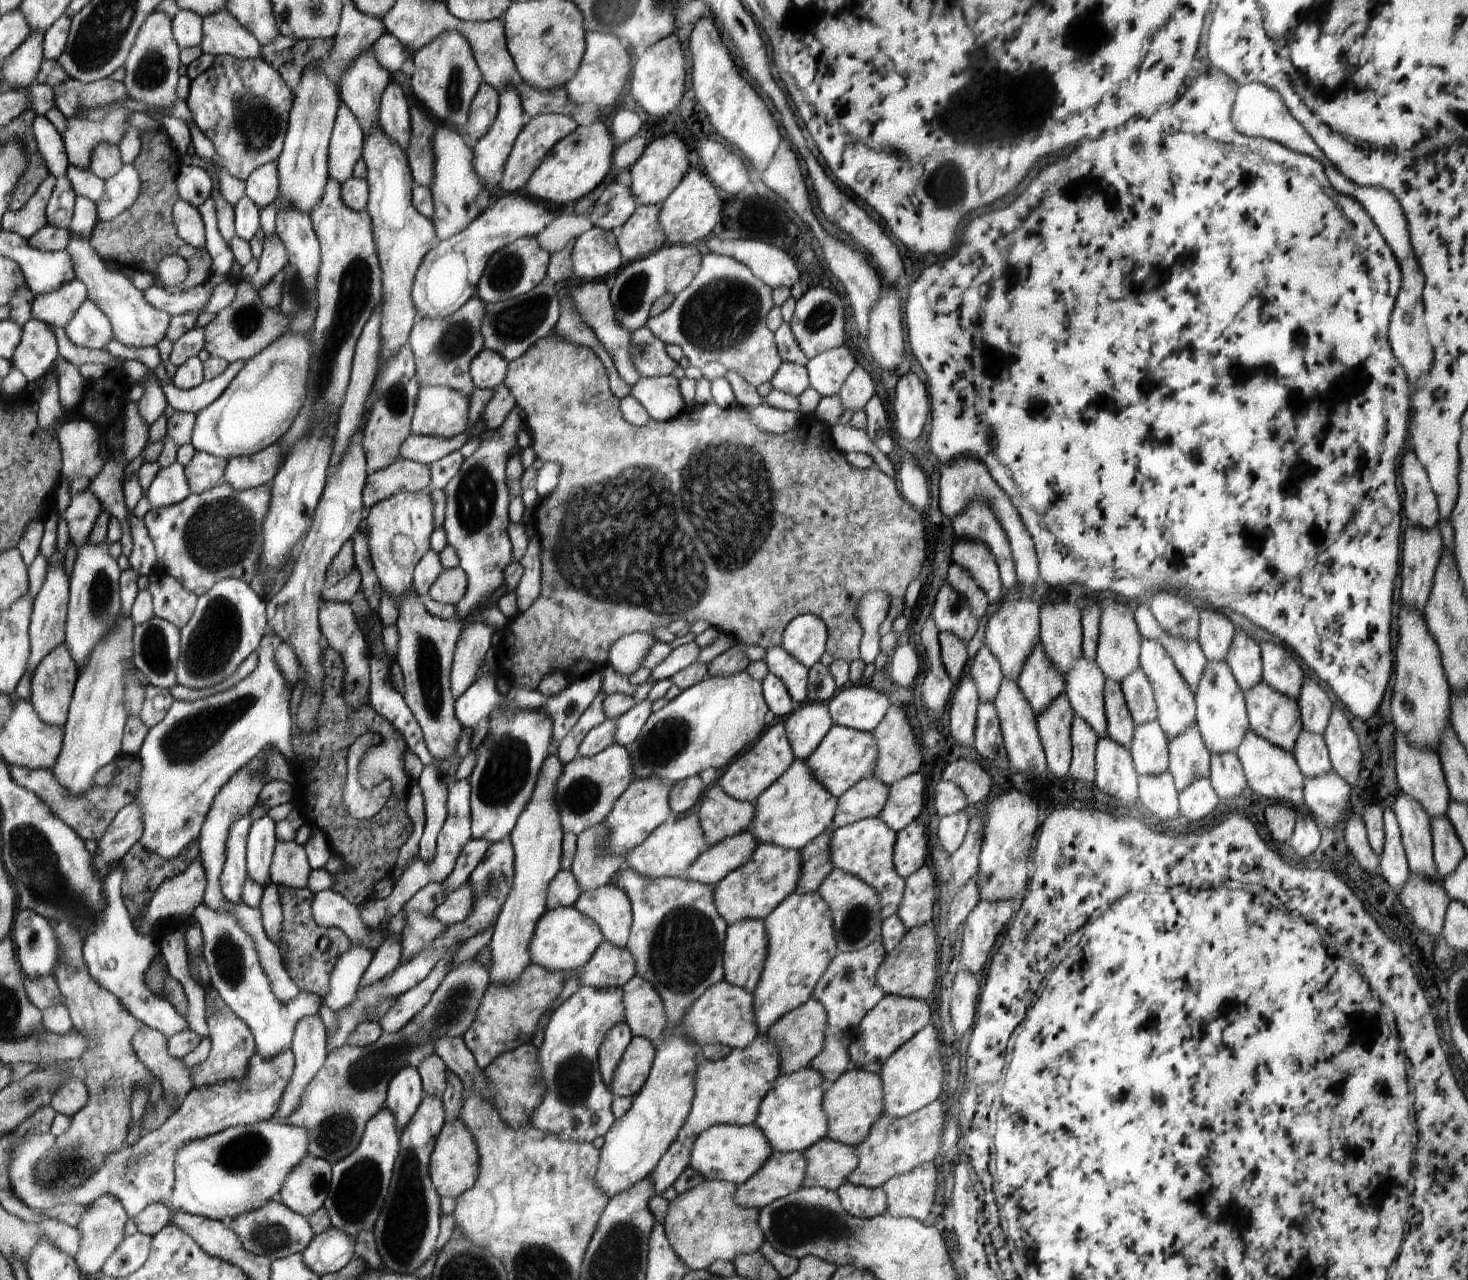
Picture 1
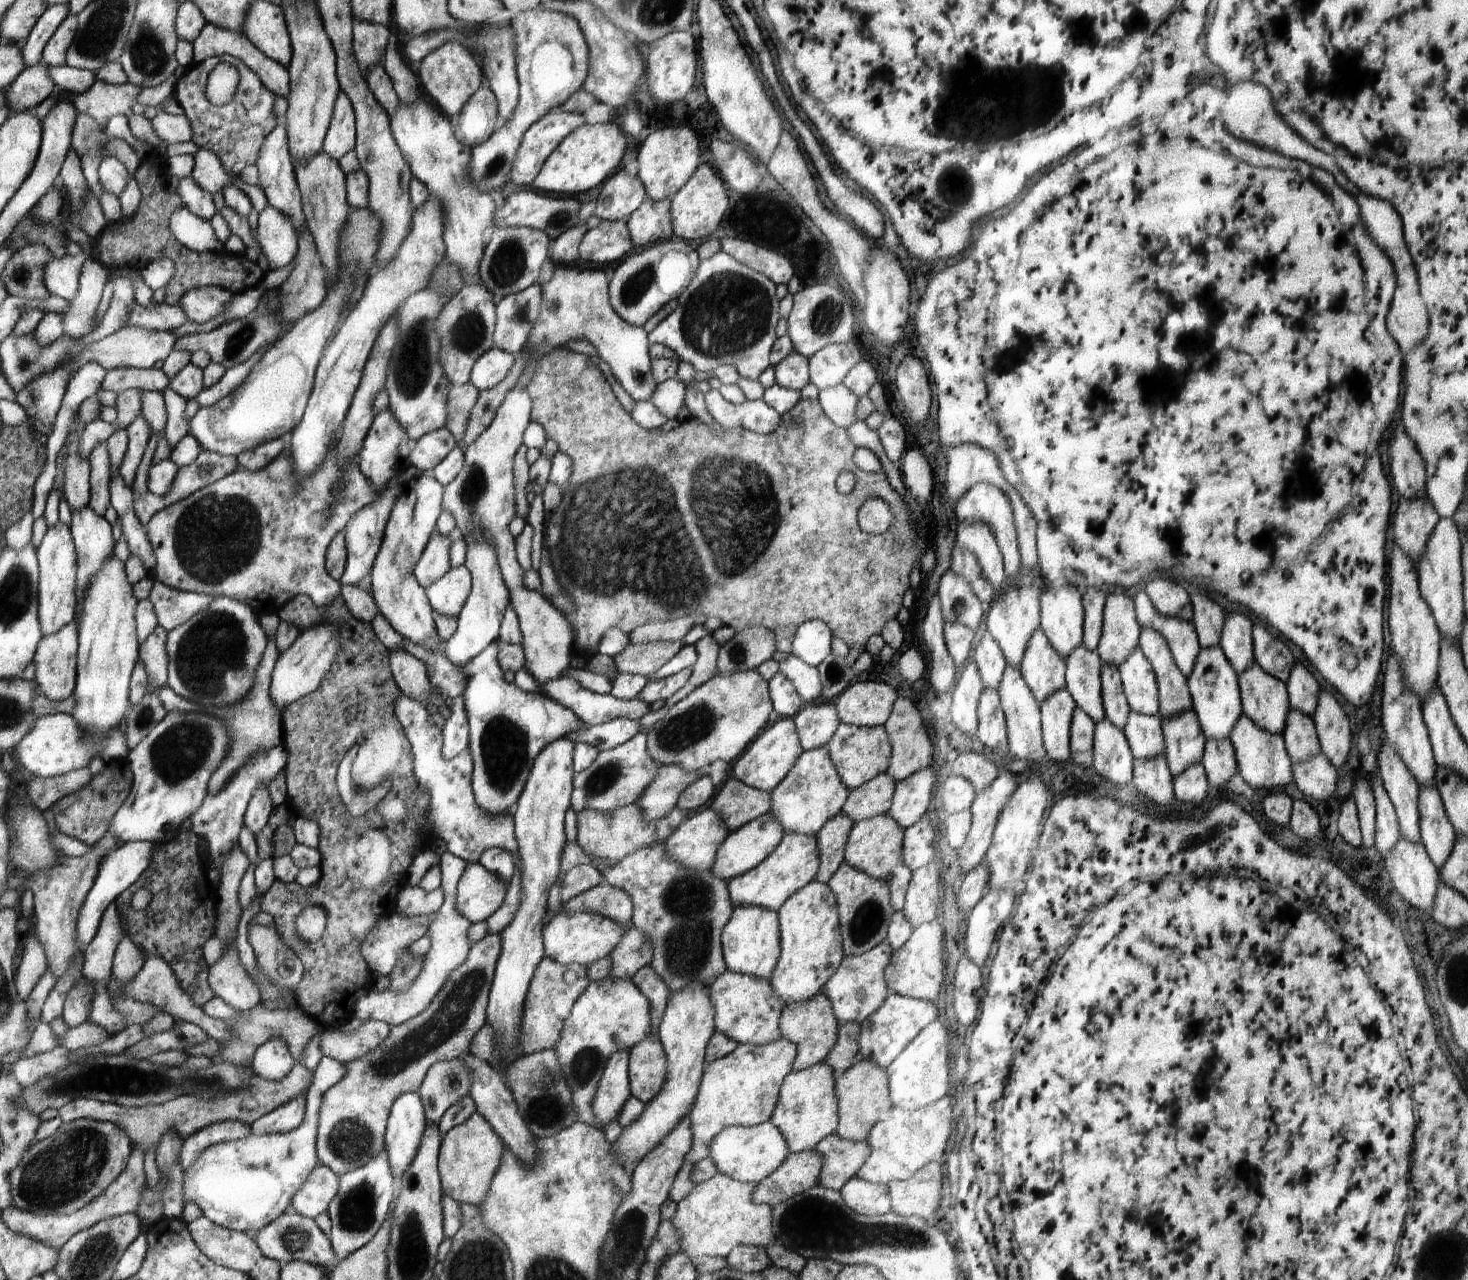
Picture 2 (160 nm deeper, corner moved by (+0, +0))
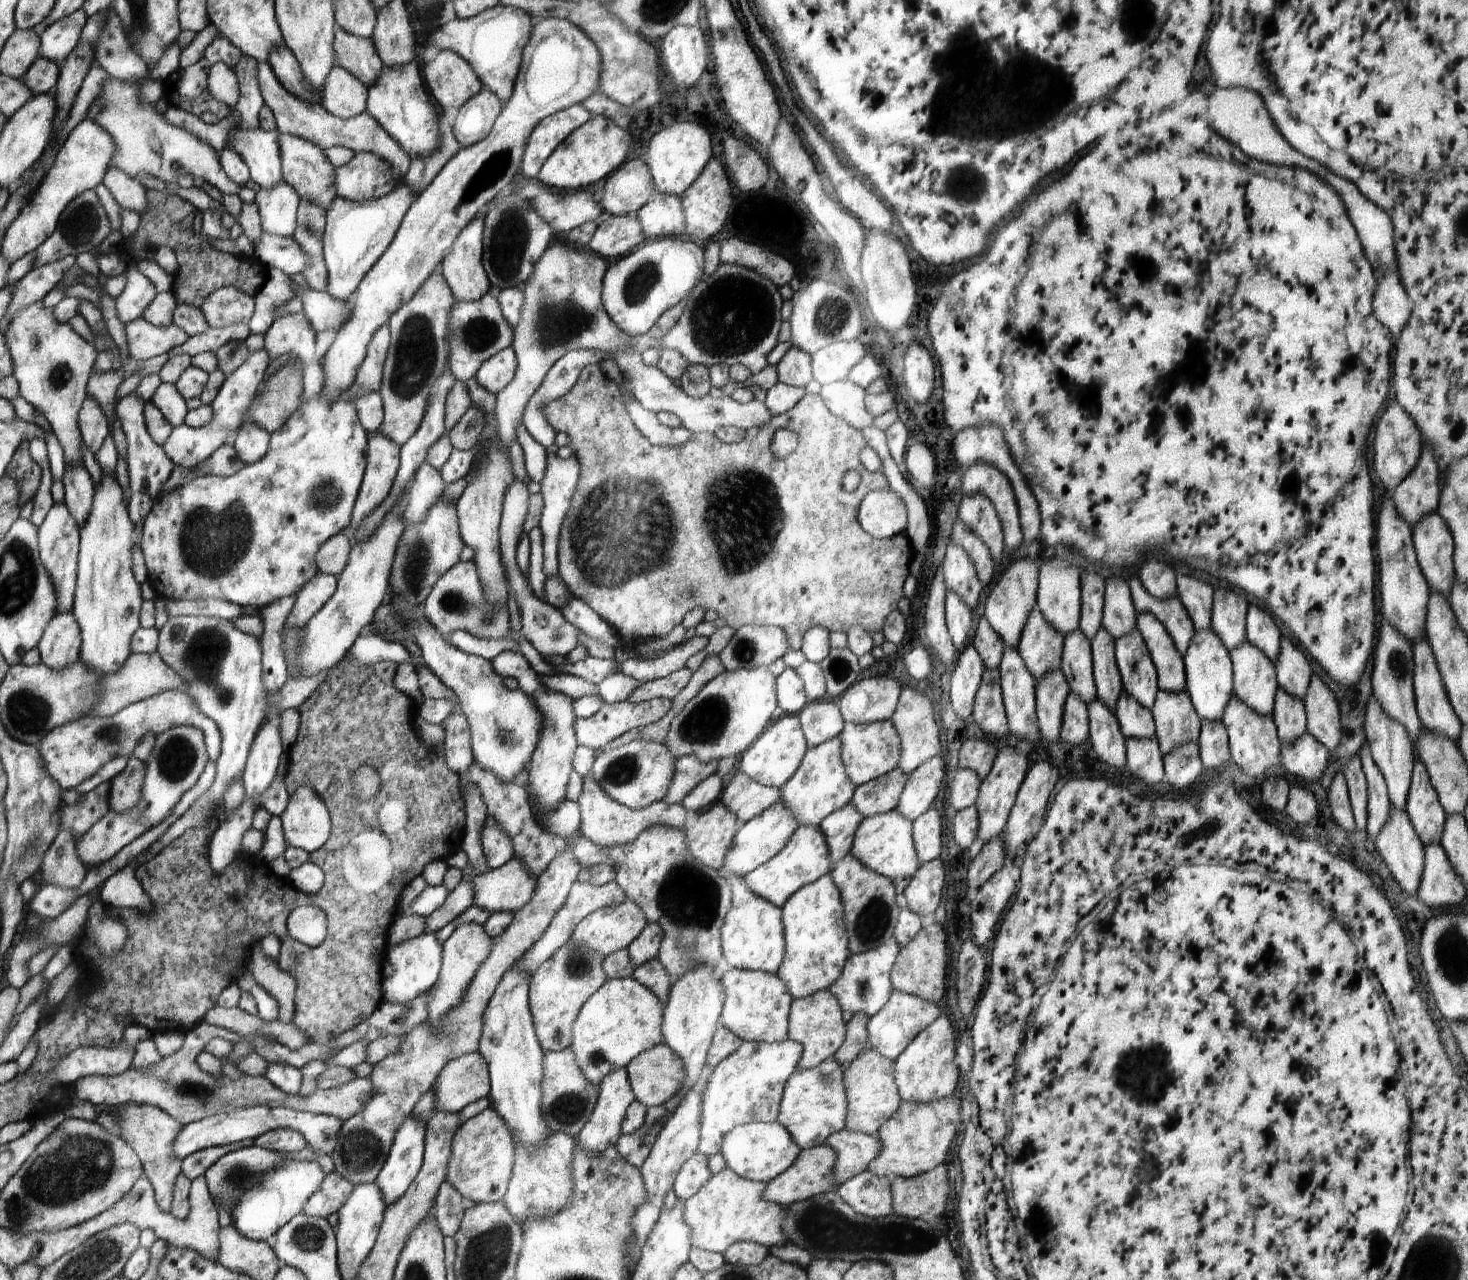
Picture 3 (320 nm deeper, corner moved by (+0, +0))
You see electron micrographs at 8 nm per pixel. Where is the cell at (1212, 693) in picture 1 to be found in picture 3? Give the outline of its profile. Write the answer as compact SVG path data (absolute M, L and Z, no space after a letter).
M1212 628L1195 629L1194 636L1183 656L1186 669L1186 692L1201 719L1220 721L1233 694L1233 664L1229 650Z

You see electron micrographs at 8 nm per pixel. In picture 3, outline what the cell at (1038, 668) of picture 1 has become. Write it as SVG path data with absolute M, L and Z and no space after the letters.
M1034 605L1022 629L1017 649L1036 682L1043 674L1060 668L1064 637L1044 618L1038 605Z

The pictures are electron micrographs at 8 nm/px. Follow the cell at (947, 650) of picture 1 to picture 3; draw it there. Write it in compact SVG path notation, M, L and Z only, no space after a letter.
M953 590L945 594L945 619L948 632L958 653L962 652L974 632L972 629L972 610Z

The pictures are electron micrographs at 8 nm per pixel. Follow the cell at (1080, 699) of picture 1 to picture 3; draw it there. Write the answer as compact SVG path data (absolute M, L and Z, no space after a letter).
M1078 628L1064 637L1059 668L1070 690L1086 704L1097 697L1090 639Z

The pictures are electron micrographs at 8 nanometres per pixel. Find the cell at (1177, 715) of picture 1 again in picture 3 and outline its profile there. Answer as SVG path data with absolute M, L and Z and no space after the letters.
M1137 613L1137 629L1143 636L1153 660L1159 690L1179 693L1186 691L1186 669L1166 627L1150 613Z

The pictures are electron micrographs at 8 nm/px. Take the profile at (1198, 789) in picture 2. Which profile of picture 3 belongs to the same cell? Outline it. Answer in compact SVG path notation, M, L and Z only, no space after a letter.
M1190 741L1174 747L1166 756L1163 756L1165 764L1165 778L1174 788L1186 788L1192 784L1200 772L1202 761L1197 741Z

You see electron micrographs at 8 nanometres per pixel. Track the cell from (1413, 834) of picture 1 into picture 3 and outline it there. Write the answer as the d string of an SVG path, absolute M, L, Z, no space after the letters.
M1372 695L1366 704L1364 734L1369 744L1372 758L1384 775L1391 806L1405 812L1406 795L1409 791L1411 772L1415 761L1413 740L1406 729L1393 718L1386 716L1378 699Z

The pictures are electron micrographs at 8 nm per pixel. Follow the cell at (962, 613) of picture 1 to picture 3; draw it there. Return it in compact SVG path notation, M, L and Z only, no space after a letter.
M950 540L945 548L941 569L946 586L958 594L973 612L980 600L984 584L979 581L974 563L966 550Z

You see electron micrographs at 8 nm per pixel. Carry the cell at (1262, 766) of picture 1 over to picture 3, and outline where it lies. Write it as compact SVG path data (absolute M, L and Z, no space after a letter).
M1232 695L1224 709L1221 721L1229 736L1231 758L1248 777L1265 777L1279 772L1281 762L1281 740L1272 717L1255 713L1245 702Z

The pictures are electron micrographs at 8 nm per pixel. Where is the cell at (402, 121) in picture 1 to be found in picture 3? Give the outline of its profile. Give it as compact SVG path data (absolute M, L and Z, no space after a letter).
M337 25L333 51L336 55L336 64L345 67L350 74L356 75L365 83L367 90L376 84L377 78L381 76L381 70L384 69L384 63L372 39L360 38Z

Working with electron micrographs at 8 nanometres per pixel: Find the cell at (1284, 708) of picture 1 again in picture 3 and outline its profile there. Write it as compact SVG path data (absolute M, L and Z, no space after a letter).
M1244 639L1229 650L1233 664L1233 694L1255 713L1271 717L1279 684L1273 662Z

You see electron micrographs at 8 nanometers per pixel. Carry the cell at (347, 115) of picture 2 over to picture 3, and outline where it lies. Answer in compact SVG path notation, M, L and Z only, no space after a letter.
M335 64L332 69L329 70L329 76L323 86L321 92L324 99L322 100L322 106L334 116L338 118L352 118L358 116L360 113L366 112L368 109L368 90L356 75L350 74L345 67L341 67Z

